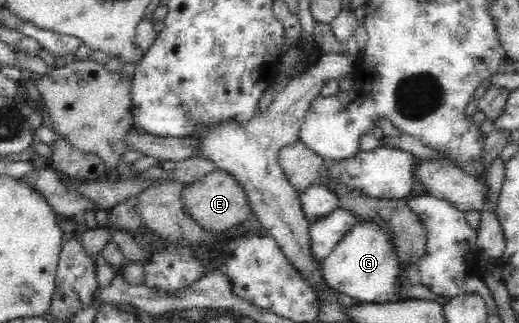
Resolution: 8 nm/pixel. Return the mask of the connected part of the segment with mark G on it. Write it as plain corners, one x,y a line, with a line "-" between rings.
360,221
323,261
323,277
339,294
357,299
360,304
392,302
398,293
398,255
394,254
387,235
367,221

